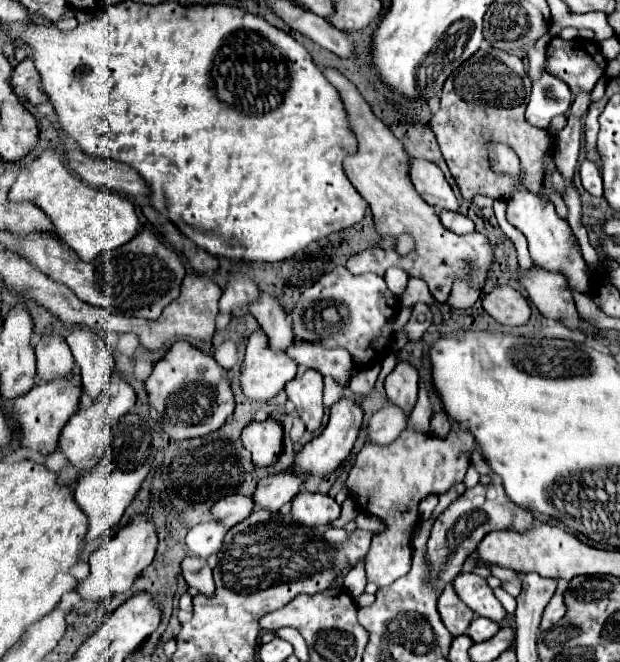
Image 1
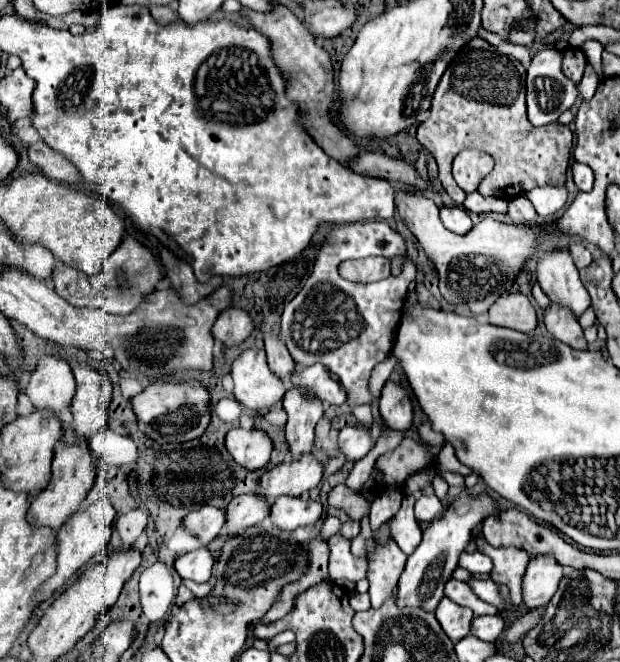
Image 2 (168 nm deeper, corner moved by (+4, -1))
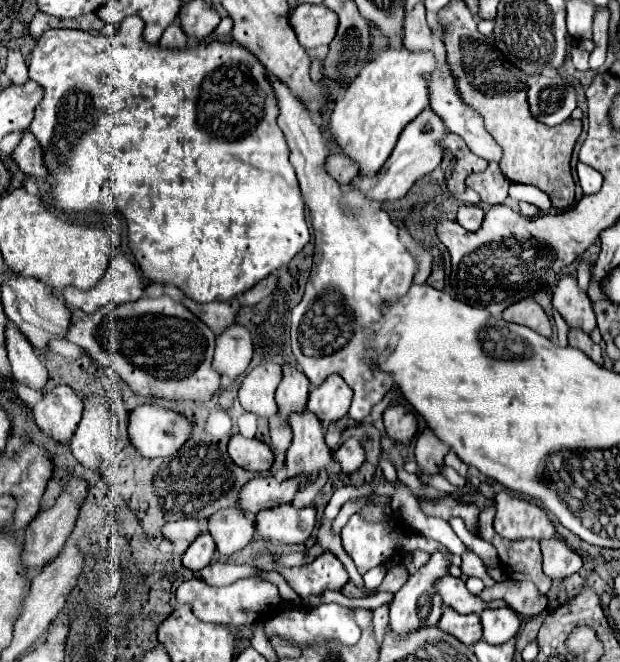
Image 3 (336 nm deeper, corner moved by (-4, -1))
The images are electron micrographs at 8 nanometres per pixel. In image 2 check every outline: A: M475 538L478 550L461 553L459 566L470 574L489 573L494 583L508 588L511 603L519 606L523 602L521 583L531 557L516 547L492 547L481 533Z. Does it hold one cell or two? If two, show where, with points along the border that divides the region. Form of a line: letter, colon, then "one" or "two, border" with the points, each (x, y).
A: two, border (477, 551), (483, 552), (491, 560), (492, 568), (489, 573)

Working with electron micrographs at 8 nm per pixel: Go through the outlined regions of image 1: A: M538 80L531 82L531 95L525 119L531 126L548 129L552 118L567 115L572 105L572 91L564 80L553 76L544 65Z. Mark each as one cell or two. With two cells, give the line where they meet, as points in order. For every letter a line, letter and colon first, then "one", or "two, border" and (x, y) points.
A: one

